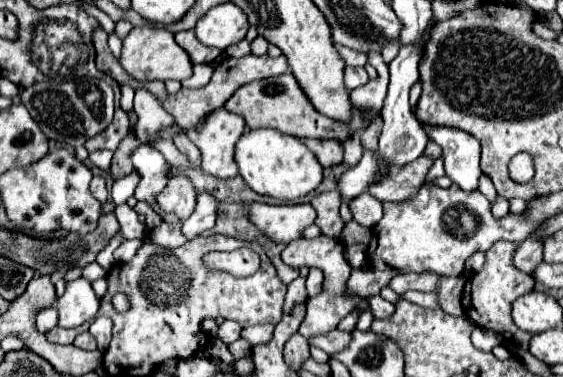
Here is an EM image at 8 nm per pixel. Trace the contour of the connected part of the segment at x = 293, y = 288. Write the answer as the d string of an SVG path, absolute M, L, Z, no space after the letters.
M298 276L296 280L292 280L288 284L288 294L286 294L286 304L284 304L284 312L288 312L292 308L292 304L298 300L304 300L308 294L306 294L306 288L304 288L304 278Z

